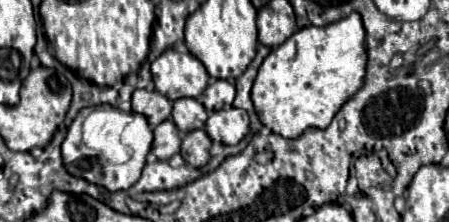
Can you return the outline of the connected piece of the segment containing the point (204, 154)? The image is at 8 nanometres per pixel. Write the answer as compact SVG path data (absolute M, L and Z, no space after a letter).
M196 129L196 131L190 131L184 135L182 139L182 157L186 159L188 165L192 167L204 167L210 159L210 145L212 145L212 139L206 135L204 129Z

